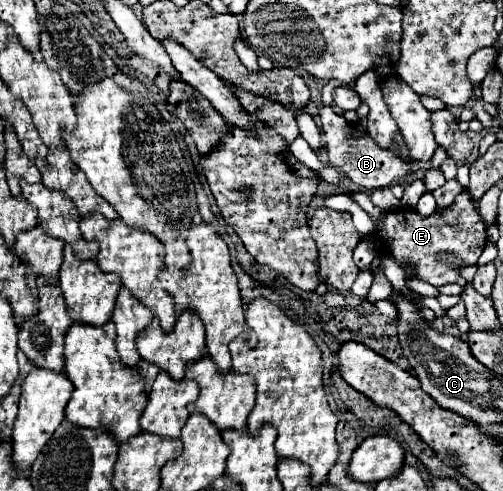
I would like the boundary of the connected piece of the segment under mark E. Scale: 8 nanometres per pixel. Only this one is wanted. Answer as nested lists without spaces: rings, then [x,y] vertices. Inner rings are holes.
[[[464,192],[456,196],[454,204],[442,210],[436,208],[430,216],[420,216],[416,210],[410,208],[396,208],[392,212],[386,212],[380,220],[372,218],[372,222],[374,234],[390,252],[388,256],[394,258],[406,274],[412,274],[416,280],[424,280],[436,288],[452,284],[460,278],[460,270],[440,260],[438,254],[446,252],[462,260],[462,264],[476,264],[486,244],[486,226],[476,214],[476,206],[472,206],[472,200]]]

